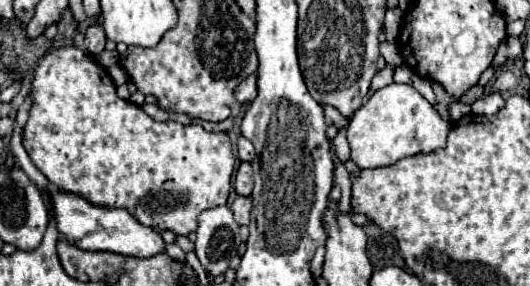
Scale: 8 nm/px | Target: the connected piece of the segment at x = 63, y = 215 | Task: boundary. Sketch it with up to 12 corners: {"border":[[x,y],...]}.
{"border":[[52,192],[60,234],[82,250],[166,252],[128,210]]}

